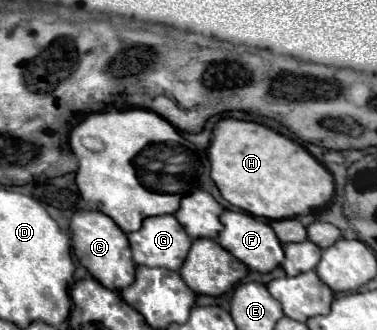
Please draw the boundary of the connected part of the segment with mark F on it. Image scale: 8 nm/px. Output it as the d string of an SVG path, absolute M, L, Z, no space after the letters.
M223 210L221 222L223 222L225 228L219 234L217 242L227 252L231 252L237 260L241 260L243 264L247 264L251 270L267 274L267 272L271 272L273 268L277 268L283 262L283 246L277 240L273 228L267 222L257 220L257 218L253 218L253 216L245 214L245 212L235 212L235 210Z

